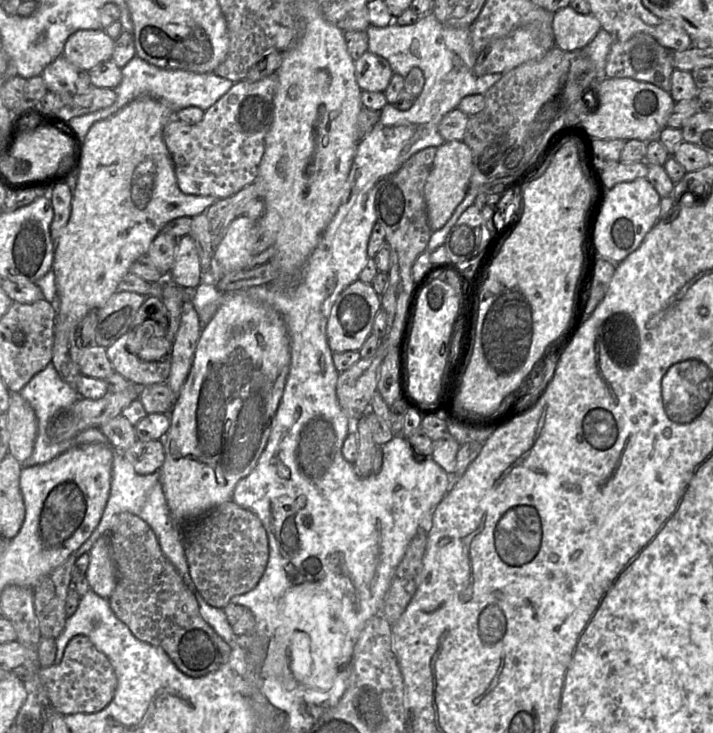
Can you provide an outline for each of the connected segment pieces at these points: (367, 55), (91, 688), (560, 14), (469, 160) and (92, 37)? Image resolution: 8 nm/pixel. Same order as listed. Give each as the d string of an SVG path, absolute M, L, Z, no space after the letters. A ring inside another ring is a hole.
M367 51L355 61L355 78L362 91L385 92L393 74L389 62L374 53Z
M77 635L68 643L59 664L41 667L39 676L53 710L62 715L96 713L113 699L117 677L107 656L88 637Z
M570 6L555 12L552 21L555 46L564 51L583 49L601 28L595 16L579 14Z
M446 141L437 148L437 153L424 187L428 222L433 232L441 229L464 200L473 174L473 155L464 141Z
M104 29L78 30L65 42L62 55L70 63L90 71L99 63L111 59L114 44L115 40Z

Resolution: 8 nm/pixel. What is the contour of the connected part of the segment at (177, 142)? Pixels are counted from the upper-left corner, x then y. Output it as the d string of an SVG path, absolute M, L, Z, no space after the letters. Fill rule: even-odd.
M277 74L255 82L247 80L236 82L224 96L204 112L202 120L197 124L189 125L174 118L165 125L163 140L173 161L178 186L183 193L226 199L258 178L259 166L265 151L264 139L273 120L277 87Z

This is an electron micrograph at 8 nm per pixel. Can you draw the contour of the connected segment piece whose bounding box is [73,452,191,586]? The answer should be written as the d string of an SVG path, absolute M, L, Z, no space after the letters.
M114 452L110 493L100 522L88 540L73 555L78 558L83 553L88 552L100 536L107 535L112 525L112 520L123 512L137 515L152 528L165 557L174 565L187 585L191 586L181 528L176 525L171 517L162 485L159 482L159 470L153 474L139 475L120 452Z

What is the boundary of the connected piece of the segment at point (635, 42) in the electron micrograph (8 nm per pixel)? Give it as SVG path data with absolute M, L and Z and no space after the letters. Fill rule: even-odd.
M637 33L627 41L614 41L607 56L604 75L608 78L631 78L651 83L670 93L673 66L670 51L645 33Z

